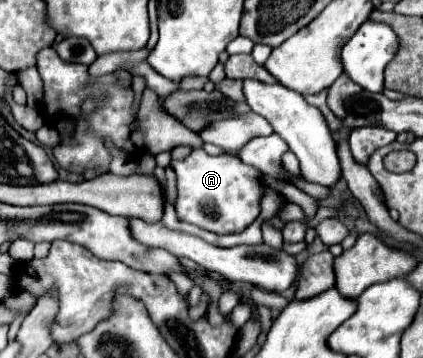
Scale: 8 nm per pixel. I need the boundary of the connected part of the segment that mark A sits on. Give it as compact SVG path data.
M202 149L192 151L182 161L172 161L172 167L174 167L174 173L176 173L176 203L174 203L174 209L176 209L176 215L182 221L188 221L188 223L198 225L198 227L212 231L212 233L240 233L258 219L260 201L264 197L264 175L260 173L260 169L246 165L244 161L240 161L234 155L212 157Z

